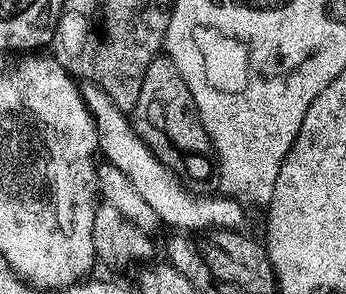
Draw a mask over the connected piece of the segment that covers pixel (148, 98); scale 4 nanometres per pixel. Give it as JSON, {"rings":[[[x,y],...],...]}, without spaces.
{"rings":[[[158,54],[151,66],[147,66],[147,74],[143,74],[143,90],[139,90],[139,102],[135,102],[131,113],[131,123],[135,134],[163,166],[169,168],[182,182],[190,180],[187,184],[190,192],[201,194],[206,191],[204,180],[214,179],[217,171],[217,152],[199,118],[195,98],[191,98],[191,90],[187,82],[183,82],[183,74],[179,74],[175,62],[171,62],[168,56]]]}

